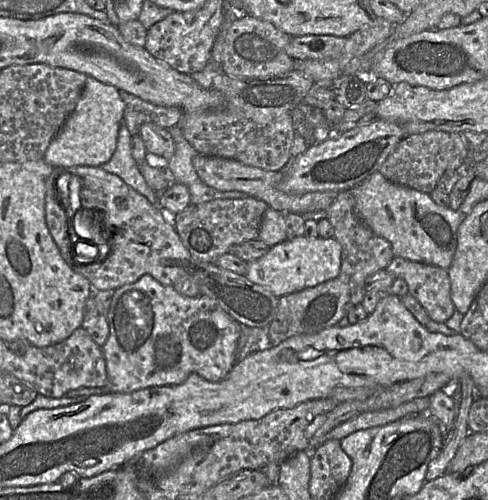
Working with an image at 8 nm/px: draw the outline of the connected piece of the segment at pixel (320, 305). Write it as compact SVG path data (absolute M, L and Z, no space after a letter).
M351 191L340 192L325 211L334 229L333 238L342 248L340 273L333 280L278 298L275 317L268 325L268 336L273 346L297 335L314 334L337 325L350 307L362 304L367 292L366 278L385 270L395 258L390 242L377 236L358 216Z

